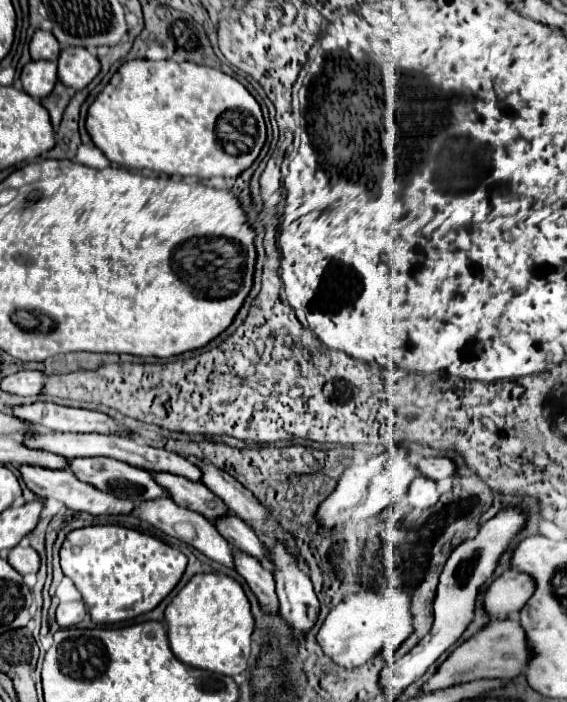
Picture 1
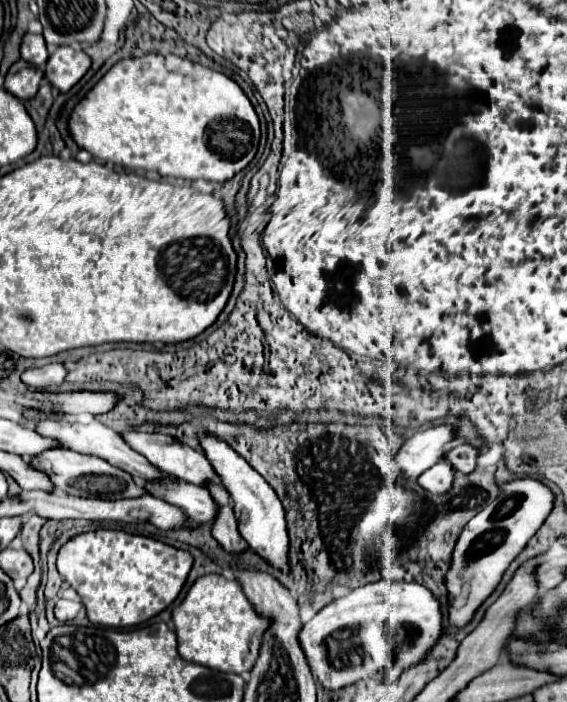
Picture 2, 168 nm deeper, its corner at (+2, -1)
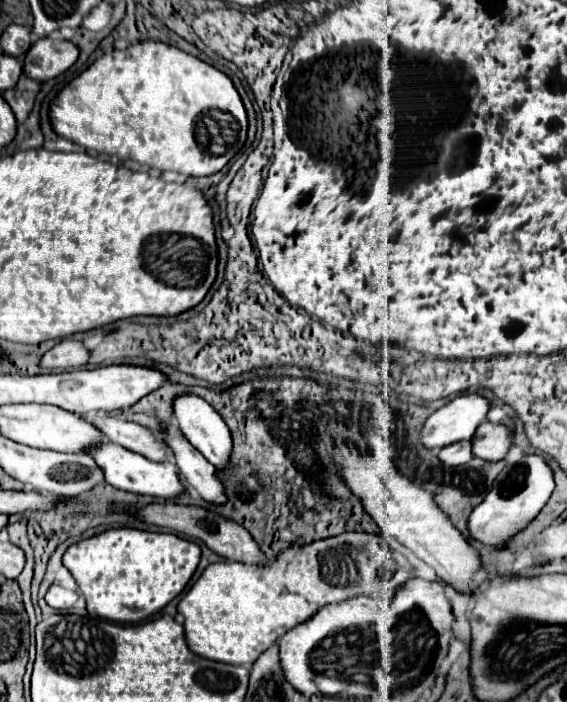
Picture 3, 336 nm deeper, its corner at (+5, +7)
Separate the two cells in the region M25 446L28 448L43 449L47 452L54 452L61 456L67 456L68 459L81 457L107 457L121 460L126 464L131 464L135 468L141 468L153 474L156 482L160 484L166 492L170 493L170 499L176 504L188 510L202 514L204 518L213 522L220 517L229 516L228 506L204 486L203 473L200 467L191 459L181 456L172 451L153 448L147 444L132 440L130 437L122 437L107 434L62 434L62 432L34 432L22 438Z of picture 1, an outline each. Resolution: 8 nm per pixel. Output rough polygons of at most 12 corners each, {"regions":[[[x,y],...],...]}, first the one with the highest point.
{"regions":[[[34,432],[28,448],[68,459],[107,457],[153,475],[203,483],[200,467],[172,451],[107,434]],[[165,472],[153,478],[176,504],[210,522],[230,515],[204,483]]]}

